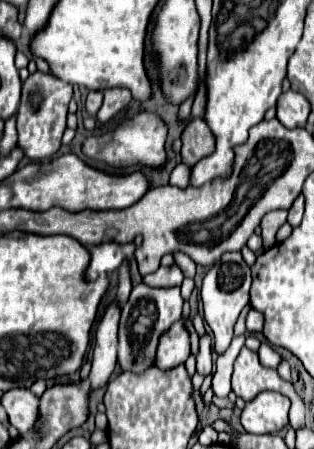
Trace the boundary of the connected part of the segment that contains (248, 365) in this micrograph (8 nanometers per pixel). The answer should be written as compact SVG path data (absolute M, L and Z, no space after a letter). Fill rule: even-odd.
M246 346L240 350L236 362L234 362L234 374L232 374L232 390L242 400L252 400L256 394L264 390L274 390L280 394L296 396L292 390L292 384L282 380L274 368L266 368L260 364L258 354L248 350Z

